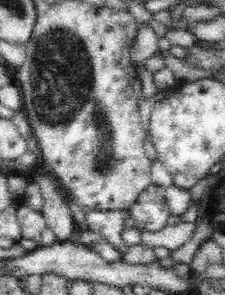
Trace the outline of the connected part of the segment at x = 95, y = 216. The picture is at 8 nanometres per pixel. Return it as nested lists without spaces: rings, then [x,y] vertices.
[[[85,210],[89,230],[100,234],[100,238],[120,250],[122,256],[125,254],[126,246],[120,234],[125,229],[124,222],[128,217],[127,210]]]

